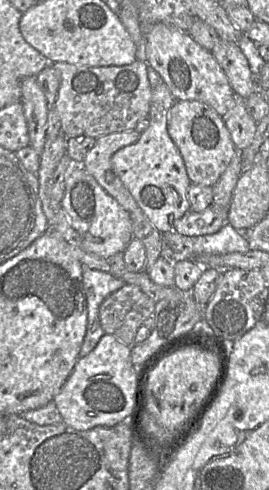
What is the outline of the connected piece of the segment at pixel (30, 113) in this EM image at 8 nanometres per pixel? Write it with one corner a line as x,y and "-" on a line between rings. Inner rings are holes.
36,78
22,82
21,103
28,126
29,145
41,154
46,144
49,103

